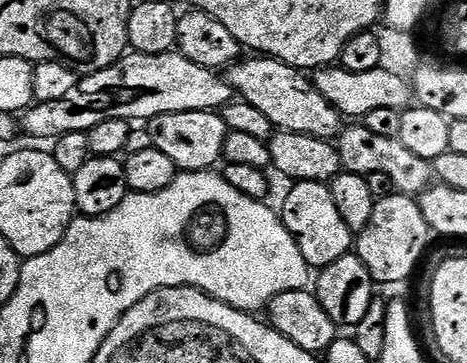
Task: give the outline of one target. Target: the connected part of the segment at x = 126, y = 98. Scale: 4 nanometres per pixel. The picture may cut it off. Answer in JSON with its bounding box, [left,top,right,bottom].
[22,51,234,143]

